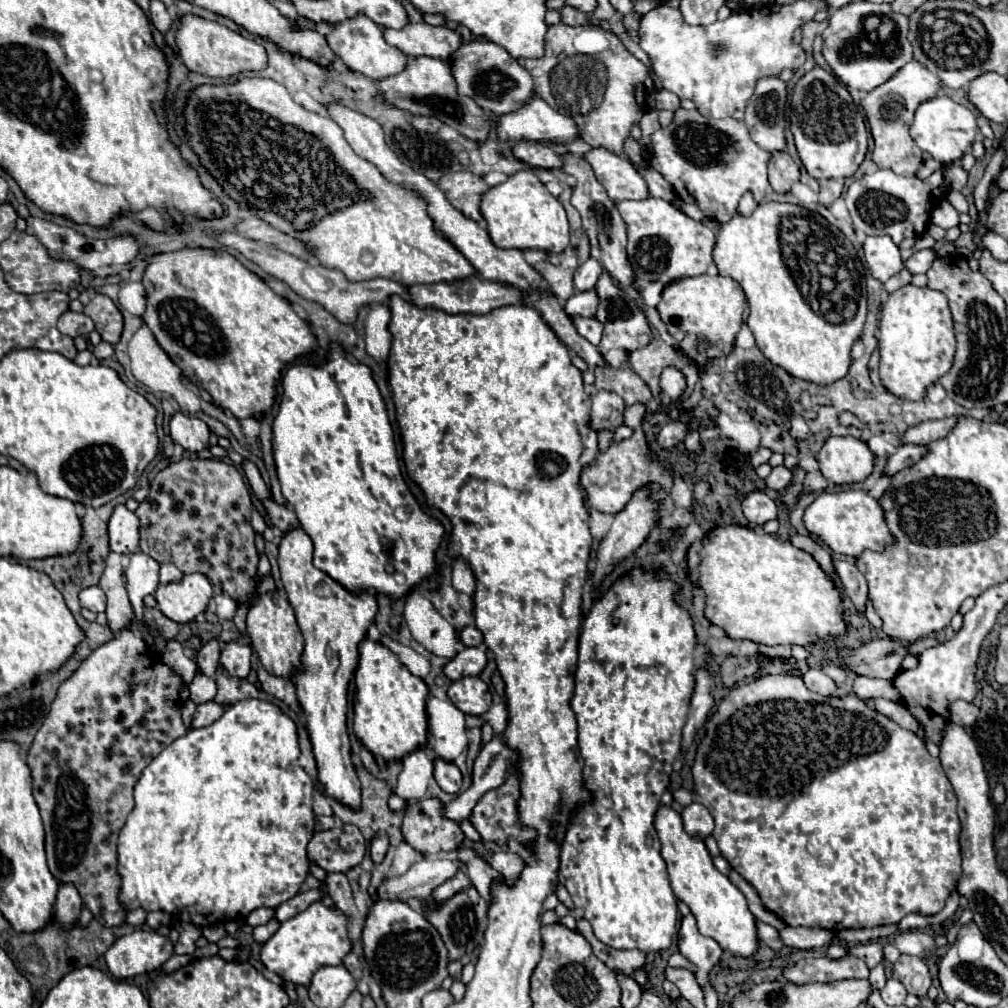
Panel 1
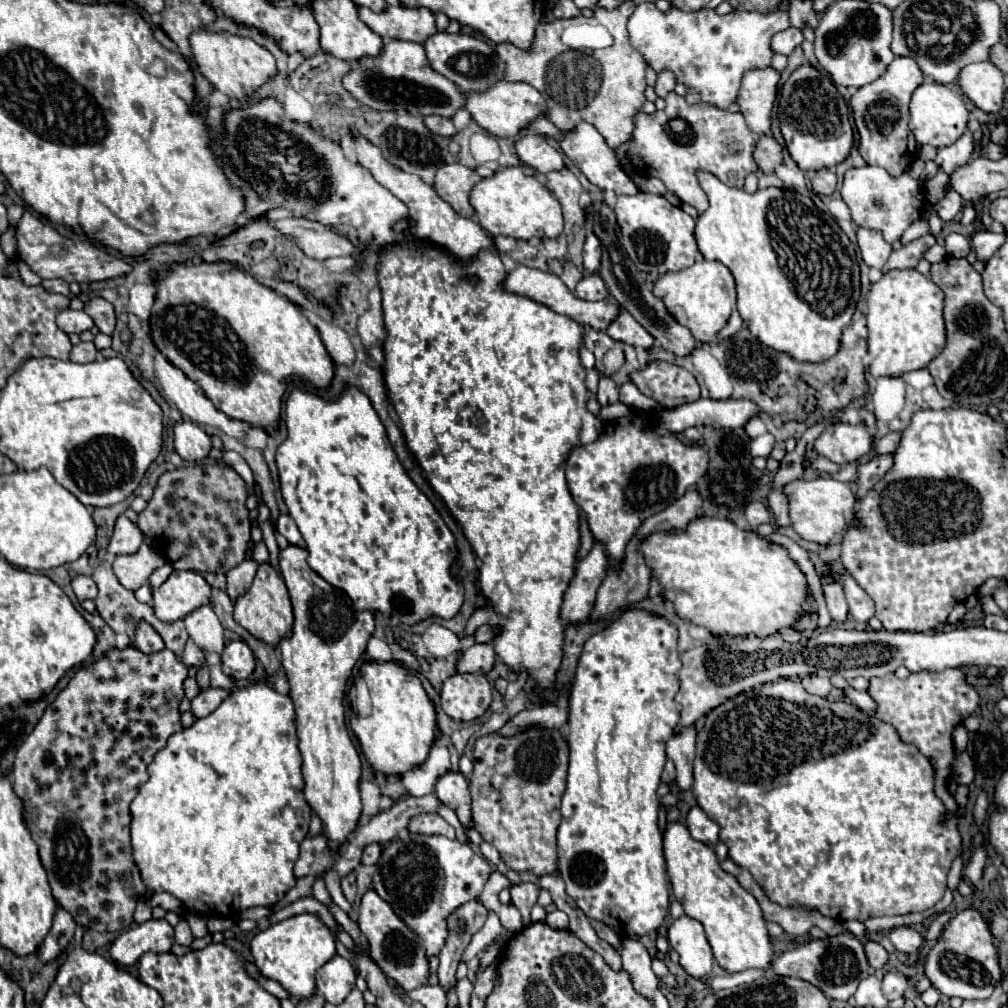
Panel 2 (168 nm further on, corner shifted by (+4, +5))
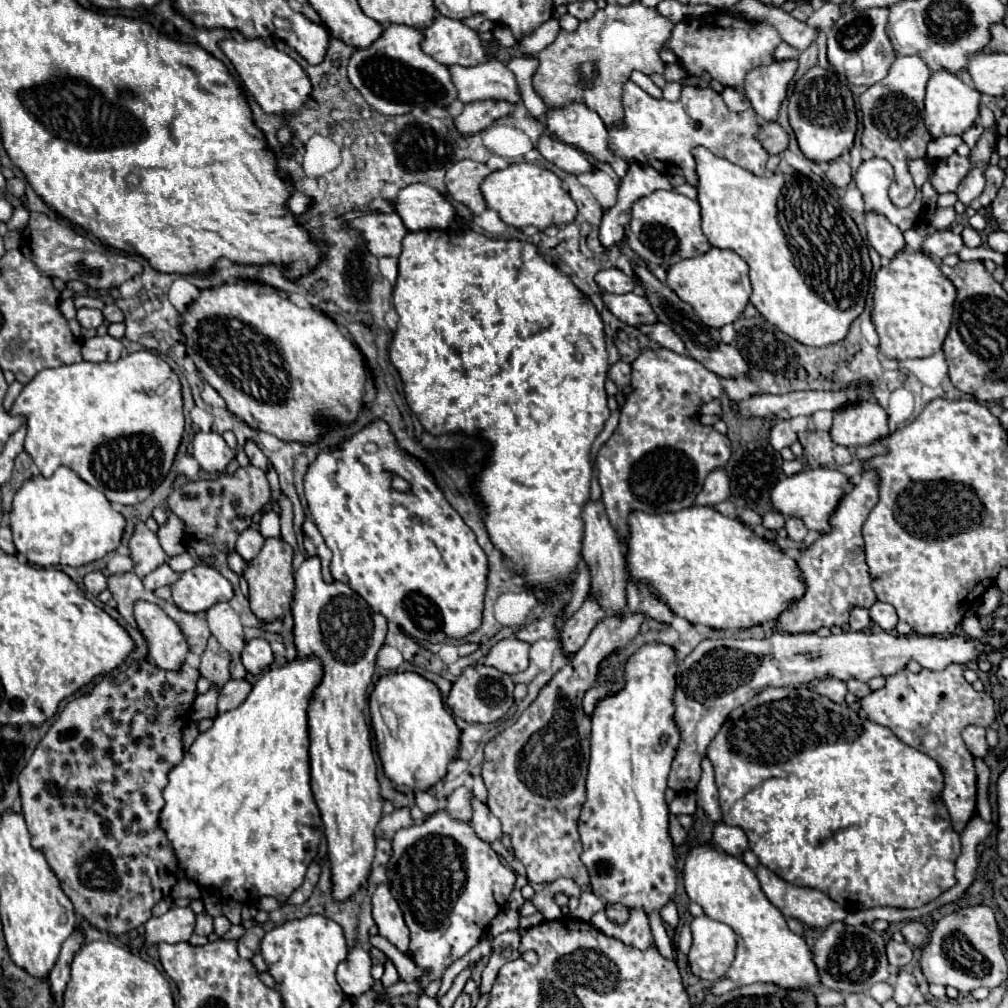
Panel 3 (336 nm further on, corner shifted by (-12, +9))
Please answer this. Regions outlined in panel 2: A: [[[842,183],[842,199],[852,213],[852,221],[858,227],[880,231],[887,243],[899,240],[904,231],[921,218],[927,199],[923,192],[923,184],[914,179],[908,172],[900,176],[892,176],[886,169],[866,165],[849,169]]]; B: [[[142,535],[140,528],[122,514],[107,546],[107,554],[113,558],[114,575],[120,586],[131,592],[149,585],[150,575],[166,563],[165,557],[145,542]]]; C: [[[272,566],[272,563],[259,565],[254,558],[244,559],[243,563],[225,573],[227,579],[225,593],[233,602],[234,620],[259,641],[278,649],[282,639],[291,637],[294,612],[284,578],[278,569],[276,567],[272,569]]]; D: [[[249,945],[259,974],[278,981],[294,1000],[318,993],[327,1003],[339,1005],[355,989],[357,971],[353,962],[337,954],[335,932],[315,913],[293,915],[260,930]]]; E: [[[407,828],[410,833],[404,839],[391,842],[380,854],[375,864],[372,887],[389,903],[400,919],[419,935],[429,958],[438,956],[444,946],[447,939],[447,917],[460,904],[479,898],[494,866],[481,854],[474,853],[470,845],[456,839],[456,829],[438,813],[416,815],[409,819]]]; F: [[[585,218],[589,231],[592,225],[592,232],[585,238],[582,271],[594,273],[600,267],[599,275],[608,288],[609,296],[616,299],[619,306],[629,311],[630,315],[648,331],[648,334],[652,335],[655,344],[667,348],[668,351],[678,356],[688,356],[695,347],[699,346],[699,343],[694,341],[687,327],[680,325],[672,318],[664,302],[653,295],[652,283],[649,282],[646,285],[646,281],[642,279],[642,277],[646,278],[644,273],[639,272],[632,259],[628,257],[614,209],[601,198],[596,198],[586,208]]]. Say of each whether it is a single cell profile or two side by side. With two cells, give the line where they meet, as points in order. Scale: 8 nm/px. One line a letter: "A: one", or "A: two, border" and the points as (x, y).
A: one
B: two, border (144, 541), (136, 550), (129, 554), (120, 554), (112, 557)
C: two, border (259, 565), (251, 585), (233, 602)
D: two, border (337, 954), (332, 956), (315, 973), (315, 992)
E: two, border (410, 833), (442, 834), (447, 838), (455, 839)
F: two, border (591, 235), (594, 235), (599, 240), (599, 266)

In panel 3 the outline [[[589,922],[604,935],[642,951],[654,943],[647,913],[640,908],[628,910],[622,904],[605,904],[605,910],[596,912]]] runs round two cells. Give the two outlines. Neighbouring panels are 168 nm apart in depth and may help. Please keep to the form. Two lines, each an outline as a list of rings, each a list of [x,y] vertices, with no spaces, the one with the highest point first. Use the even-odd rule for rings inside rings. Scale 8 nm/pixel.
[[[605,904],[605,914],[615,925],[624,925],[629,919],[629,910],[622,904]]]
[[[640,908],[629,910],[629,919],[624,925],[615,925],[606,917],[605,910],[600,910],[589,919],[590,924],[602,931],[608,937],[619,939],[625,945],[630,945],[642,951],[654,943],[647,913]]]

